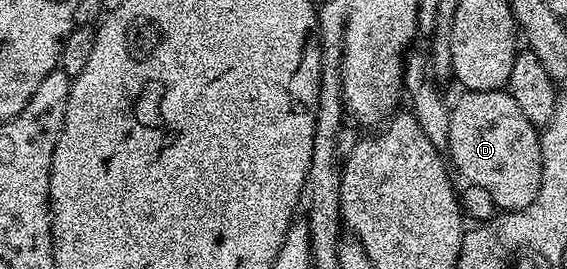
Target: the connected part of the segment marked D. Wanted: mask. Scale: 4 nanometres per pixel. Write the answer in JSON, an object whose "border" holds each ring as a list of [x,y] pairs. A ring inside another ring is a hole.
{"border":[[[505,88],[492,91],[463,92],[458,102],[450,105],[448,143],[445,152],[451,166],[466,185],[484,187],[492,195],[492,203],[502,211],[528,207],[540,191],[542,178],[542,138],[539,126],[528,123],[524,111]]]}

